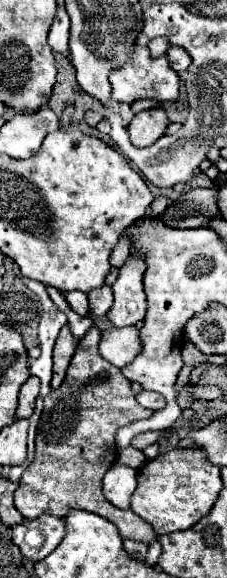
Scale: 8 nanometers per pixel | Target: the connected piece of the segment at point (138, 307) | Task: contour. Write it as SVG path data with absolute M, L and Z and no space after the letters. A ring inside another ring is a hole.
M131 254L127 262L119 268L117 282L111 286L115 302L107 312L113 328L133 326L145 318L145 292L143 292L143 274L147 270L145 258L141 254Z

